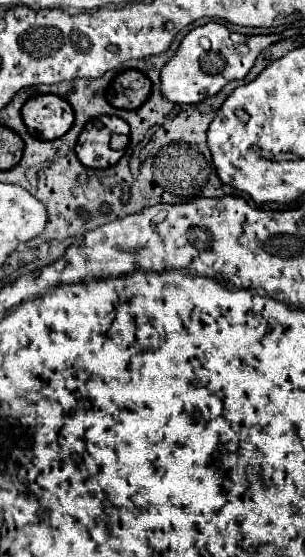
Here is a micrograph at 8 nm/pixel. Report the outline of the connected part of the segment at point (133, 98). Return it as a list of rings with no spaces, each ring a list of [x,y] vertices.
[[[125,69],[113,77],[105,97],[117,109],[139,109],[151,93],[151,81],[135,69]]]

